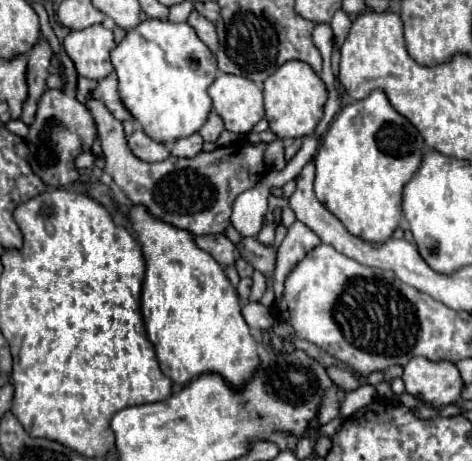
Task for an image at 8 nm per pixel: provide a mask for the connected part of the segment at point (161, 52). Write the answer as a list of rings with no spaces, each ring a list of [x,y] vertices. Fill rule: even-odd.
[[[158,19],[140,23],[114,47],[112,65],[118,73],[118,95],[124,107],[150,139],[170,145],[194,135],[206,123],[212,111],[206,89],[216,79],[216,59],[188,23]]]

